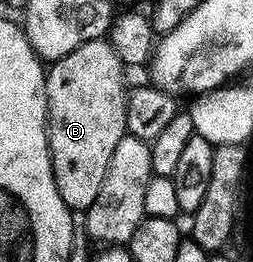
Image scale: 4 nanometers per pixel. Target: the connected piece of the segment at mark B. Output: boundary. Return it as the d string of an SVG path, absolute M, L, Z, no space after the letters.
M106 39L93 40L77 50L73 50L73 54L69 54L65 59L54 61L47 72L47 115L49 117L49 139L51 141L51 165L55 171L57 190L61 190L61 198L65 198L65 206L69 206L72 212L88 212L93 206L93 202L97 202L97 194L101 194L101 186L105 186L105 174L109 174L109 162L113 162L113 154L117 151L117 146L127 135L129 83L127 84L126 78L123 77L123 72L125 72L125 65L119 59L119 54L115 51L115 45Z

